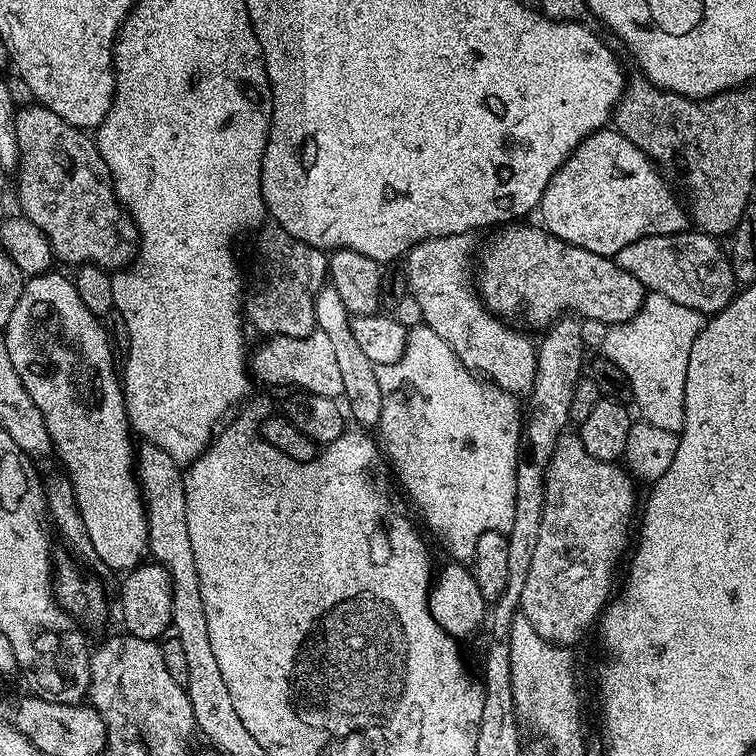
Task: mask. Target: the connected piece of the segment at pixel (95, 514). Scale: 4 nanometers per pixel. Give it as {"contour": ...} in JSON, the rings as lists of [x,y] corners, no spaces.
{"contour":[[[56,270],[43,272],[40,276],[33,276],[25,283],[22,296],[18,299],[18,304],[14,308],[14,314],[10,317],[10,322],[3,329],[2,338],[8,347],[10,362],[14,362],[14,370],[18,370],[18,378],[22,378],[22,386],[26,386],[26,394],[34,401],[34,406],[42,414],[42,422],[46,424],[46,430],[52,439],[52,452],[60,459],[63,471],[69,478],[73,486],[74,498],[77,500],[78,510],[81,512],[82,520],[86,524],[86,532],[90,536],[91,545],[94,546],[95,553],[101,565],[113,568],[119,574],[127,573],[145,559],[148,552],[148,523],[146,522],[146,510],[144,509],[144,498],[140,494],[140,482],[136,478],[136,452],[134,444],[134,433],[128,423],[128,411],[124,405],[124,390],[122,380],[119,375],[112,373],[112,348],[108,345],[110,336],[105,331],[103,323],[92,313],[82,306],[82,298],[78,298],[78,290],[71,279],[59,276]]]}

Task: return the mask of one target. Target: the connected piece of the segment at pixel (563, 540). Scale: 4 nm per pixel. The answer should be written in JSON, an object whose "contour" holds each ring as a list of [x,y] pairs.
{"contour":[[[561,435],[548,463],[544,479],[544,505],[542,526],[538,534],[538,546],[530,562],[530,574],[526,574],[526,586],[522,586],[520,612],[546,638],[557,646],[576,646],[588,627],[599,621],[600,613],[609,603],[608,587],[612,584],[612,571],[628,544],[628,527],[632,524],[632,511],[637,511],[637,485],[631,475],[619,463],[599,460],[586,454],[579,435]]]}

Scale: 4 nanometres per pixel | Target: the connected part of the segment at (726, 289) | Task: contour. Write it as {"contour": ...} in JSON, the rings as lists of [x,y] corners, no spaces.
{"contour":[[[685,230],[678,234],[658,234],[638,238],[638,242],[622,246],[622,250],[618,250],[614,259],[618,266],[622,266],[622,270],[634,274],[634,278],[638,278],[638,282],[642,282],[642,286],[648,292],[666,294],[666,298],[678,302],[678,306],[690,306],[690,310],[701,314],[715,314],[722,311],[735,298],[738,291],[729,253],[725,249],[723,252],[720,244],[721,241],[717,237],[710,236],[707,232]]]}

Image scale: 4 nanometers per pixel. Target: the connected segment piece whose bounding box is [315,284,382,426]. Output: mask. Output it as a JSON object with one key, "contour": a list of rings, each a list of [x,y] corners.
{"contour":[[[325,284],[316,292],[315,320],[317,329],[326,334],[326,338],[330,338],[330,343],[334,345],[334,355],[338,361],[338,371],[342,373],[342,386],[344,387],[343,403],[350,413],[351,419],[353,416],[360,423],[357,425],[375,425],[379,421],[380,407],[382,406],[380,377],[377,365],[372,364],[370,358],[366,358],[365,352],[358,347],[358,342],[354,339],[351,317],[351,313],[346,310],[342,298],[339,297],[338,290],[334,289],[331,284]]]}

